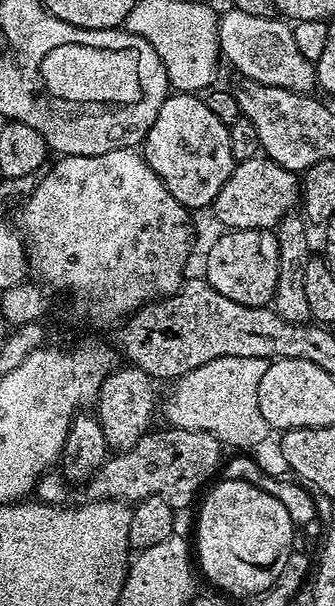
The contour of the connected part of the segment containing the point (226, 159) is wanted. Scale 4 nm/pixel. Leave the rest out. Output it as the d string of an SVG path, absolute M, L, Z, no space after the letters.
M195 94L168 95L141 151L157 178L165 182L169 194L188 210L214 205L221 186L225 186L236 165L230 152L230 127L209 111L206 99Z

